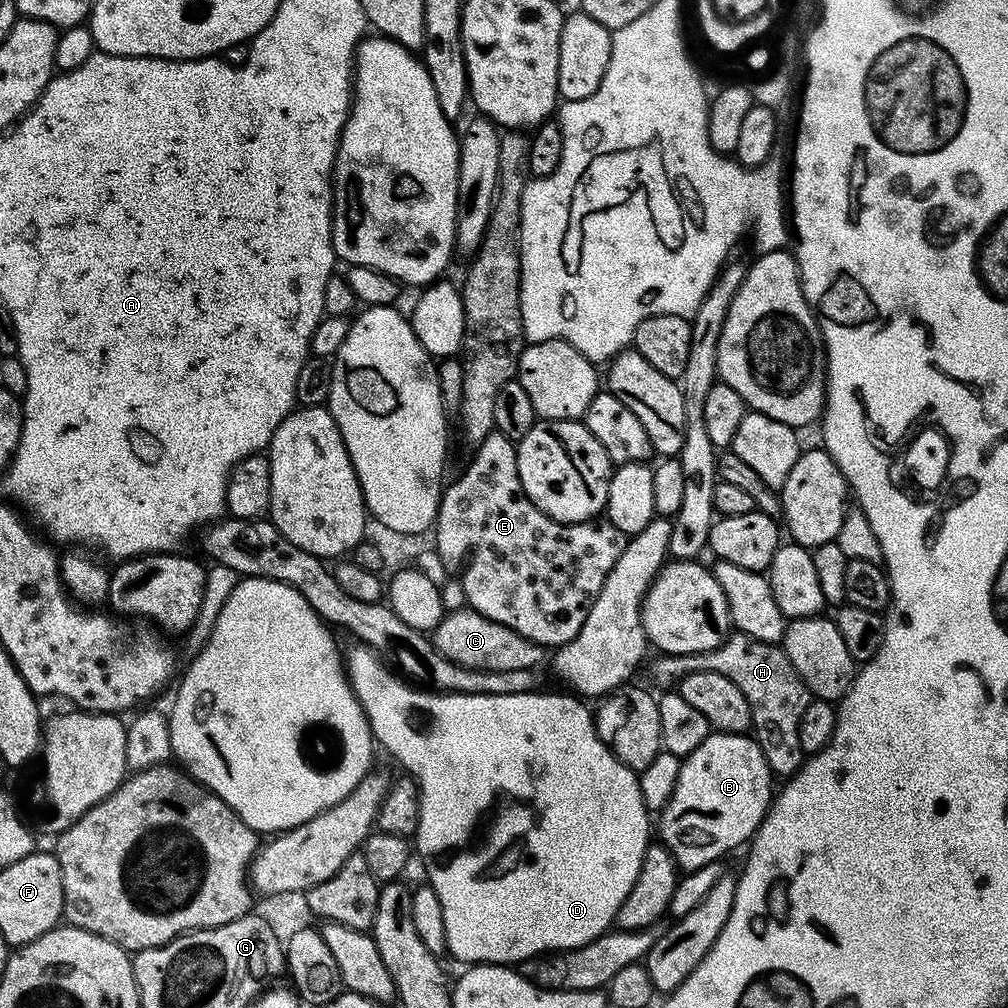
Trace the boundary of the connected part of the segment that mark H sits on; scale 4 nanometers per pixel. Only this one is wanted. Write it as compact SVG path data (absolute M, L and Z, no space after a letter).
M733 631L728 639L714 646L714 650L681 656L660 654L657 657L652 664L652 676L664 690L679 685L681 678L692 672L713 672L722 674L722 678L730 678L730 682L746 694L746 702L750 702L754 739L773 777L787 778L799 770L806 759L799 742L799 722L814 697L806 682L798 678L798 670L790 666L790 658L786 658L780 644L767 644L758 638L750 638L745 632Z

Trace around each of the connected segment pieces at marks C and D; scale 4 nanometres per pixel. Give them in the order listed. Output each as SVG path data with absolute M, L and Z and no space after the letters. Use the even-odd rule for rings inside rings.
M461 606L457 612L449 611L444 615L430 639L437 650L454 663L467 668L484 668L488 672L536 668L544 652L546 653L545 645L535 644L530 638L510 630L510 626L502 626L467 606Z
M367 646L356 647L360 648L352 648L349 652L346 652L346 675L348 677L348 683L352 686L352 692L358 698L358 702L366 714L368 725L372 727L375 743L379 745L379 747L381 744L382 747L388 748L389 754L396 756L397 762L404 767L401 769L416 782L418 799L420 801L420 821L416 827L414 844L416 843L417 846L420 847L420 856L424 859L425 866L428 867L427 883L438 894L438 902L442 902L442 918L446 922L447 951L449 953L453 952L458 959L465 960L465 965L468 966L475 966L477 964L512 966L517 962L529 960L531 956L538 956L549 952L559 952L570 948L581 948L584 944L592 943L593 940L597 940L599 936L603 936L605 932L609 931L609 929L613 927L616 915L622 906L622 902L626 898L626 894L630 894L630 890L636 885L636 879L638 878L640 867L644 861L644 852L650 843L650 837L648 837L648 819L650 819L650 813L642 802L640 781L637 773L630 771L630 769L601 742L599 734L596 733L596 722L593 713L591 711L587 712L587 710L579 704L581 701L572 694L567 694L568 696L540 696L541 693L535 691L517 692L515 696L462 696L459 694L445 694L435 690L419 692L418 689L411 688L408 684L403 684L398 677L392 676L391 670L376 657L379 655L377 655L373 649Z

